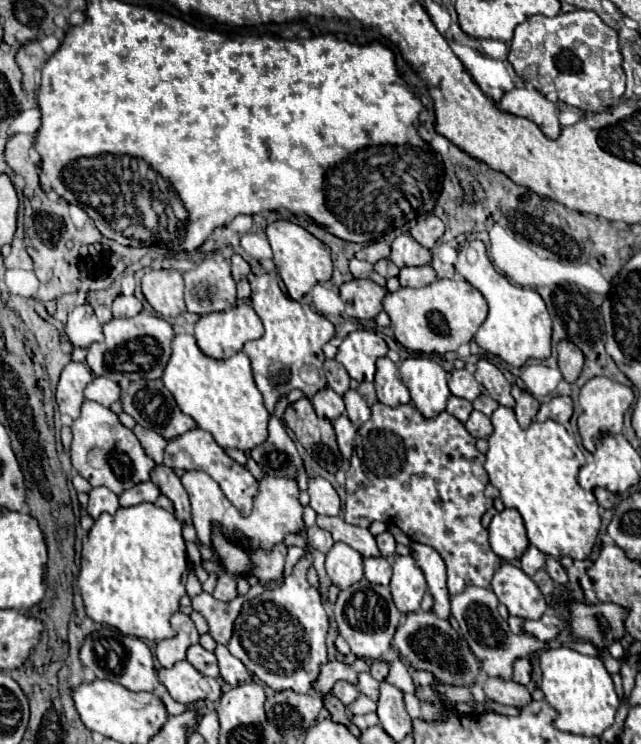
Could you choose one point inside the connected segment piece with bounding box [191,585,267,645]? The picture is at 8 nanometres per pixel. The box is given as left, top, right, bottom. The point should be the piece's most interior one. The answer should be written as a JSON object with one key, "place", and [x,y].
{"place":[220,616]}

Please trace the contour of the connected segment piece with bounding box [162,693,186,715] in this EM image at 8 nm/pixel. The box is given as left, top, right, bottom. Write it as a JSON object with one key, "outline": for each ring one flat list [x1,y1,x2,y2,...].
{"outline":[[164,693,164,695,162,695,162,701,164,701,164,705,166,705,168,715,180,715,180,713,184,713,184,711,186,711,186,707,184,707,182,703,174,701,168,693]]}

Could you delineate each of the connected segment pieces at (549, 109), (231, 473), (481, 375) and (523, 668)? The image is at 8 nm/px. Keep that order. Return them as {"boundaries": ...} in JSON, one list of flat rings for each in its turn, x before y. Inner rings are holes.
{"boundaries":[[[514,87,500,99,500,109,534,121,550,139,556,139,560,135,558,107,536,89]],[[194,429,184,433,184,437,178,437,176,441,170,441,166,447,166,455,164,455,164,465,174,465,174,467,182,467,182,469,200,469,206,471,224,491,224,495,228,497,228,501,232,501,232,505,236,505,244,515,250,513,252,509,252,501,256,497,256,489,258,489,258,481,254,479,254,475,238,465,236,461,232,461,222,447,214,441,214,437,204,431,204,429]],[[480,359,476,367,478,367,476,369,476,379,484,385,488,395,492,399,496,399,500,405,514,407,514,397,510,395,512,385,506,381,502,371,496,365,492,365,490,361,486,361,486,359]],[[520,659,514,665,514,681,520,685,528,685,530,683,530,673,532,673,532,665,528,659]]]}

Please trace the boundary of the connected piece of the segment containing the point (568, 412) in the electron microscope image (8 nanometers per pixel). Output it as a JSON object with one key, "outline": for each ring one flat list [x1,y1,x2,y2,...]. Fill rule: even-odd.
{"outline":[[552,397,548,403,544,403,536,415,536,421,558,421,566,425,572,417,572,399,570,397]]}

